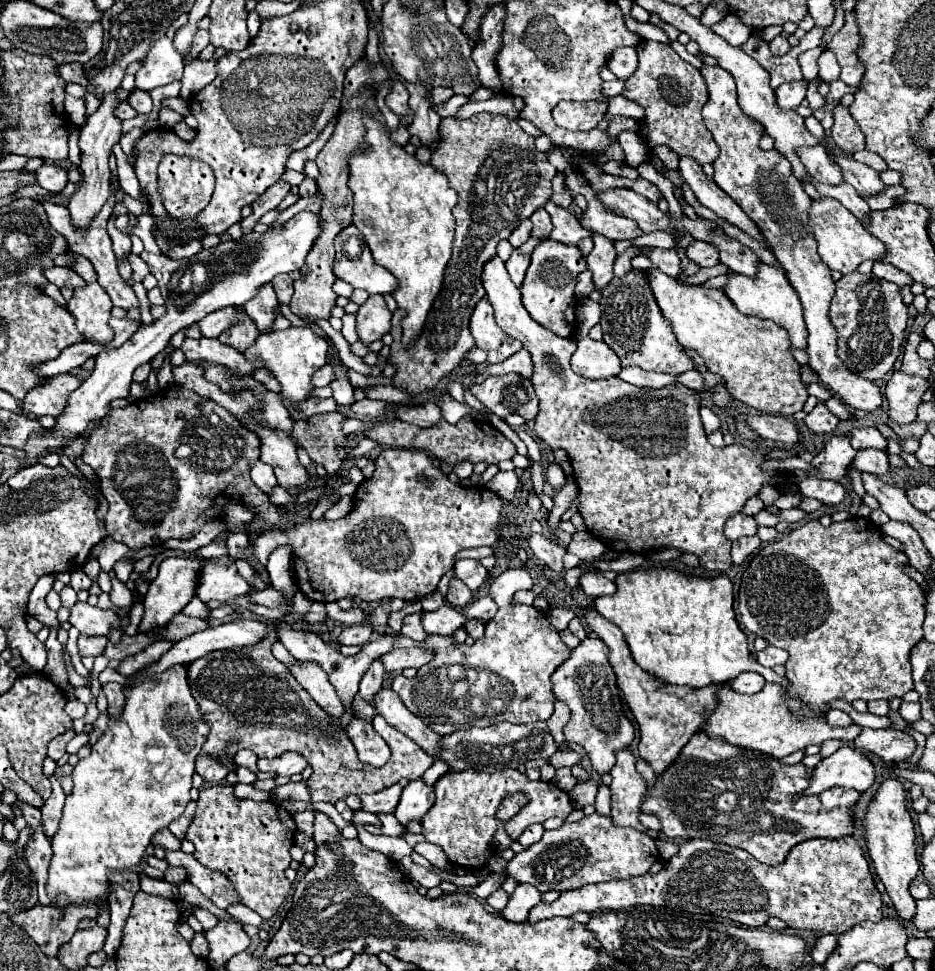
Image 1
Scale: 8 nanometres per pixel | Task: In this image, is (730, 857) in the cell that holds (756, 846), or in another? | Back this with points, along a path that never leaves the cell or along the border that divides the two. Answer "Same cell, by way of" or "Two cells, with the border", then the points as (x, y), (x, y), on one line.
Two cells, with the border (696, 839), (712, 840), (713, 842), (728, 844), (729, 846), (746, 850), (753, 858), (769, 866), (782, 864), (787, 854), (796, 845)

